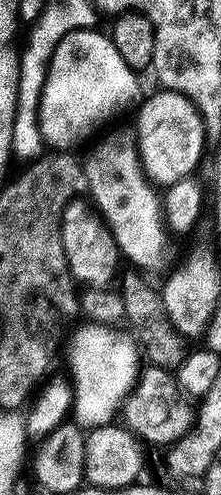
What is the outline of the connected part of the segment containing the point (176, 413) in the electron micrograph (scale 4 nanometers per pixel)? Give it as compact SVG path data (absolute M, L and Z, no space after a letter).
M150 363L146 364L140 370L137 384L133 386L133 392L125 399L123 406L124 428L142 442L150 441L153 445L172 446L174 441L178 441L182 435L189 432L189 426L195 420L194 406L191 407L188 404L190 402L178 389L170 370L161 369Z

